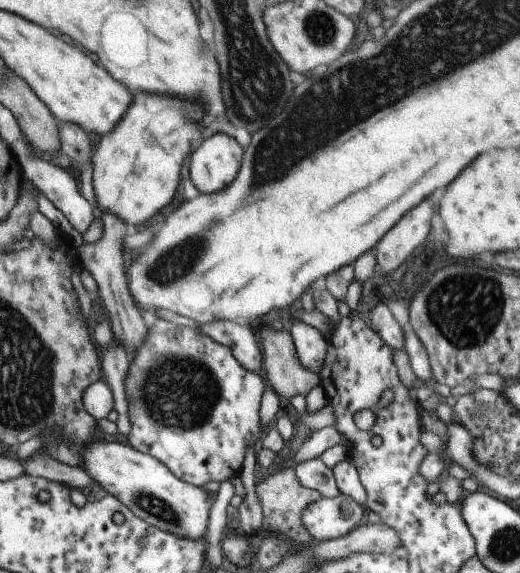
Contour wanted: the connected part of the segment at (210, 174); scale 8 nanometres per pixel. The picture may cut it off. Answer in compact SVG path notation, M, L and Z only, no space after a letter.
M213 133L191 156L191 182L203 194L227 188L241 166L243 150L227 133Z

